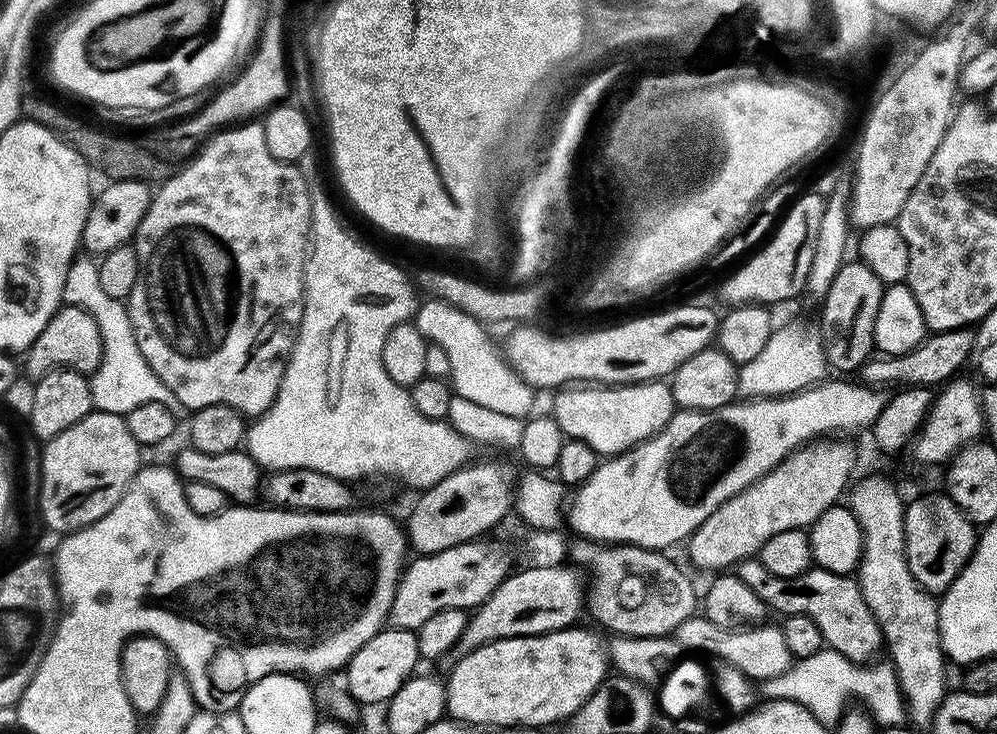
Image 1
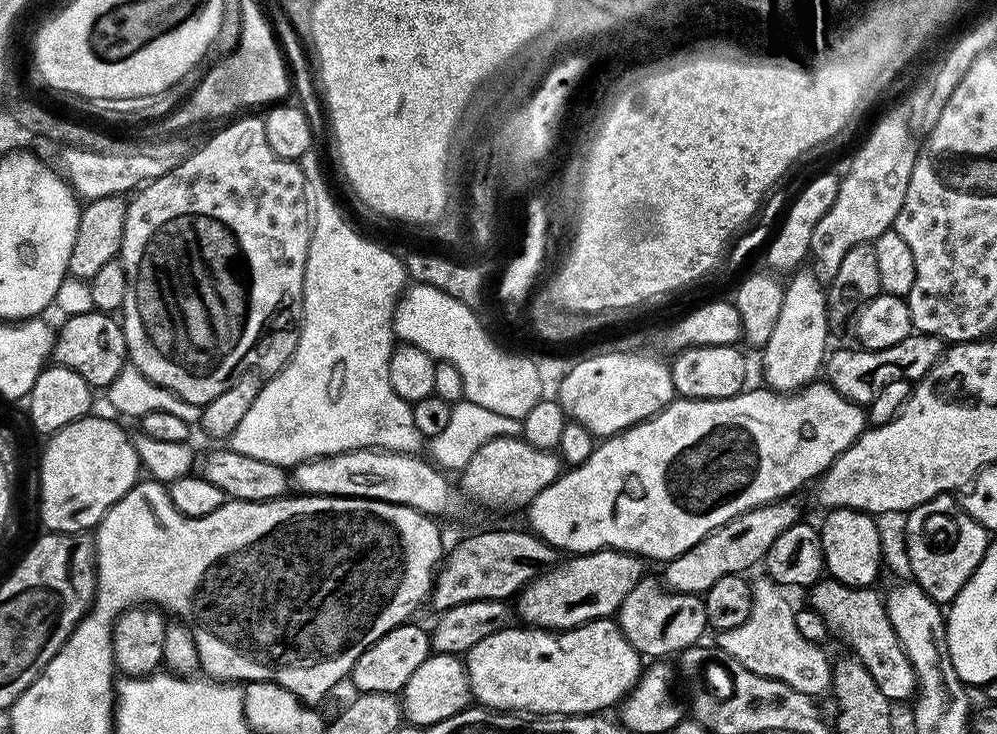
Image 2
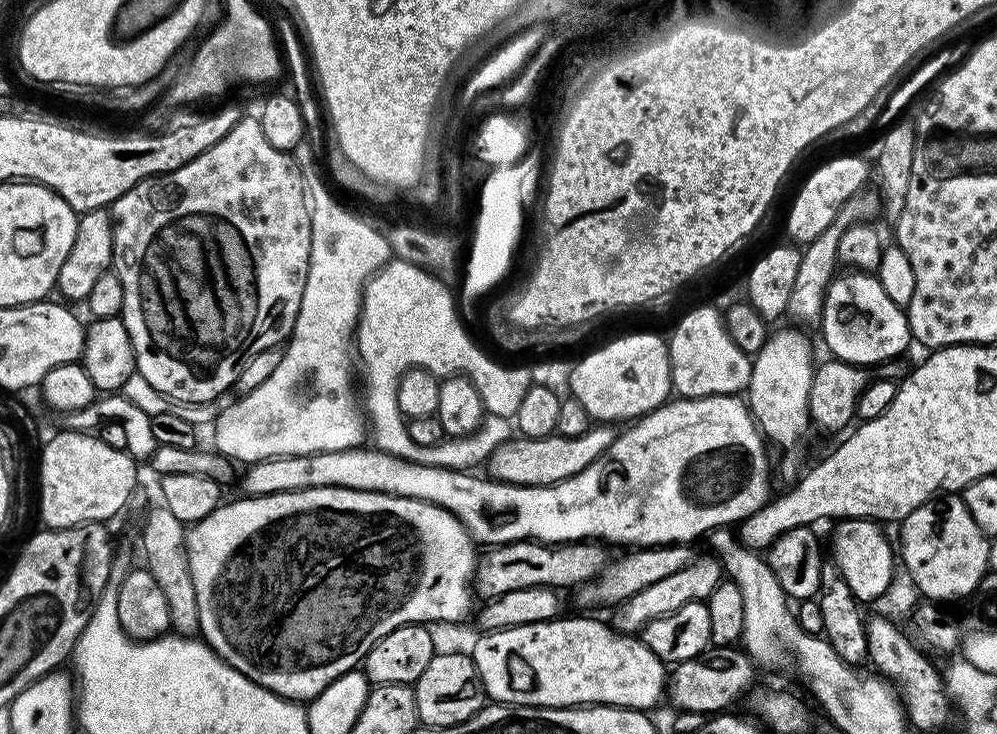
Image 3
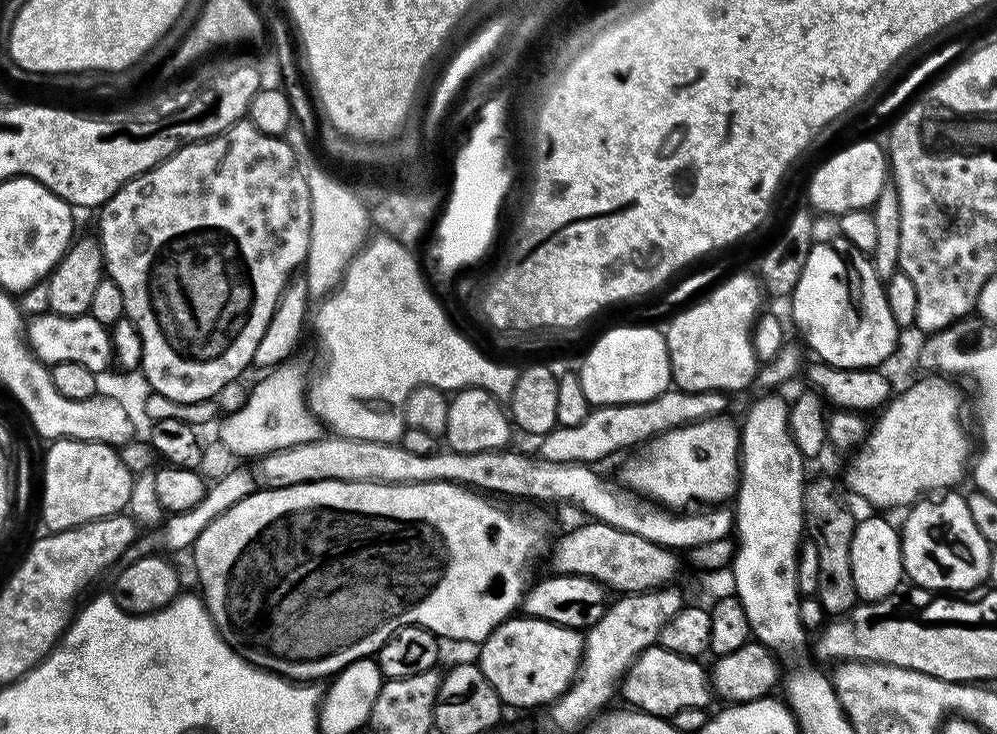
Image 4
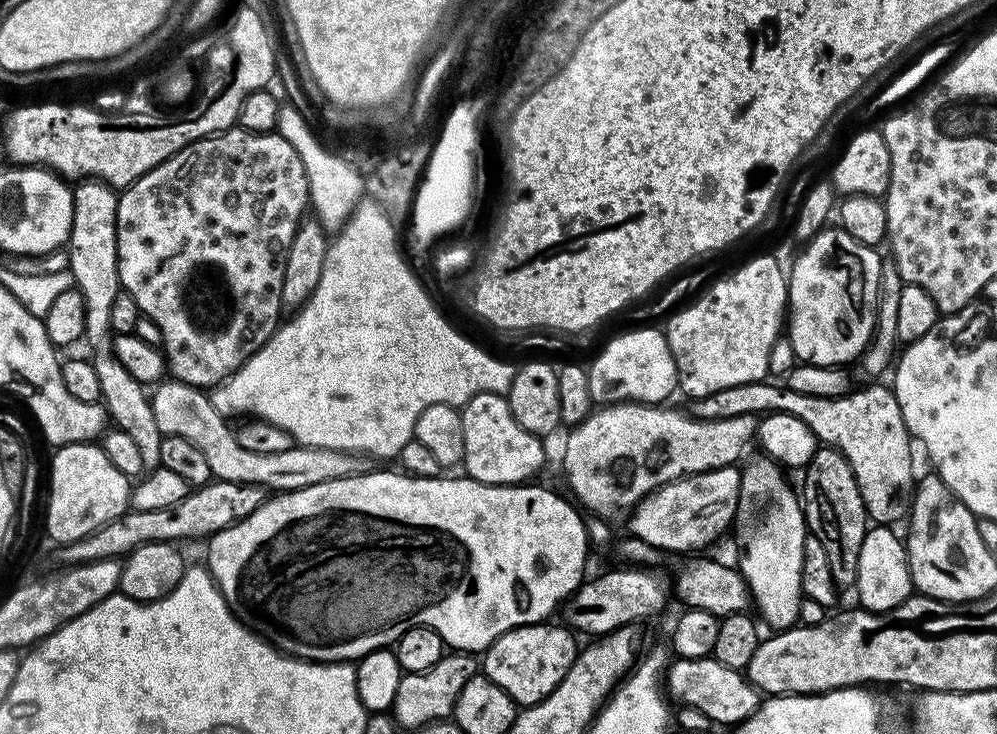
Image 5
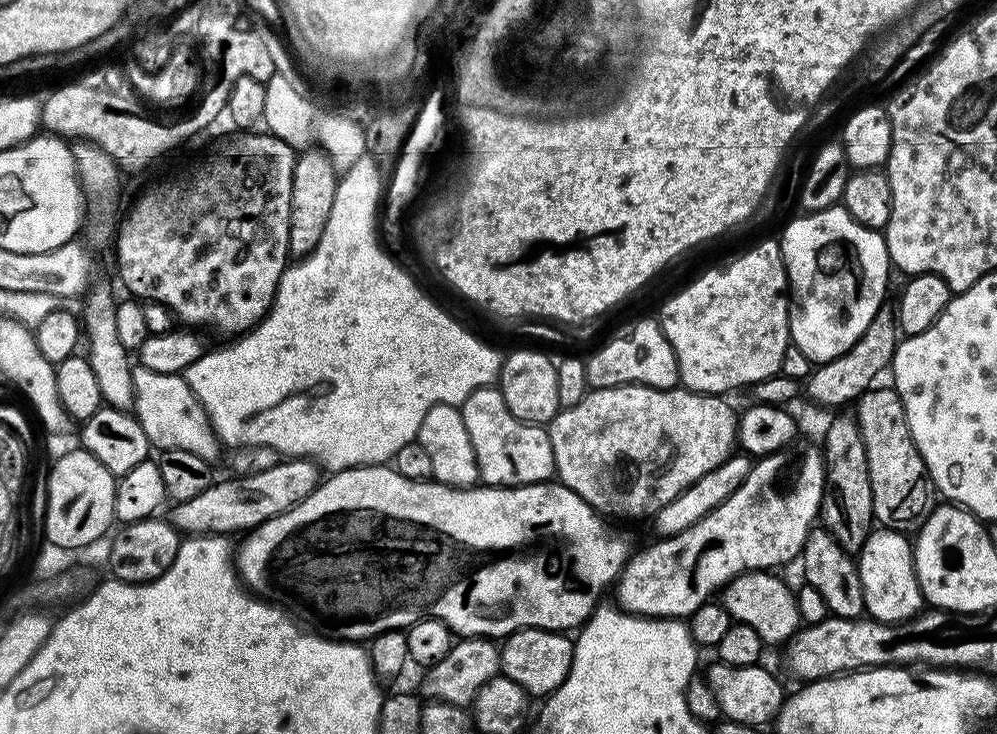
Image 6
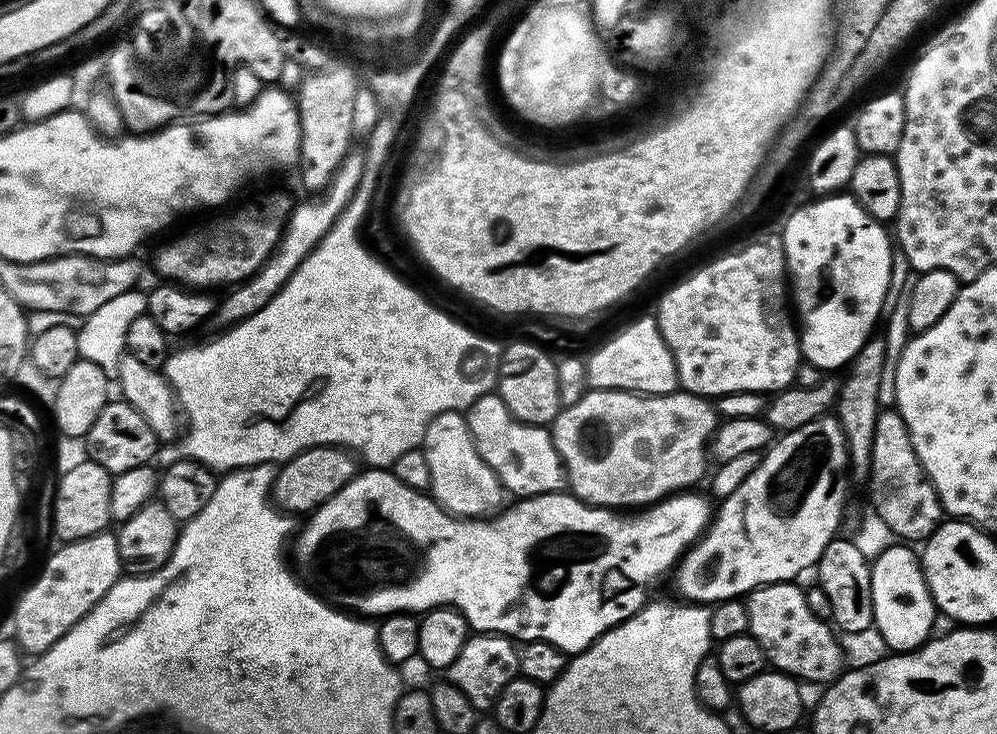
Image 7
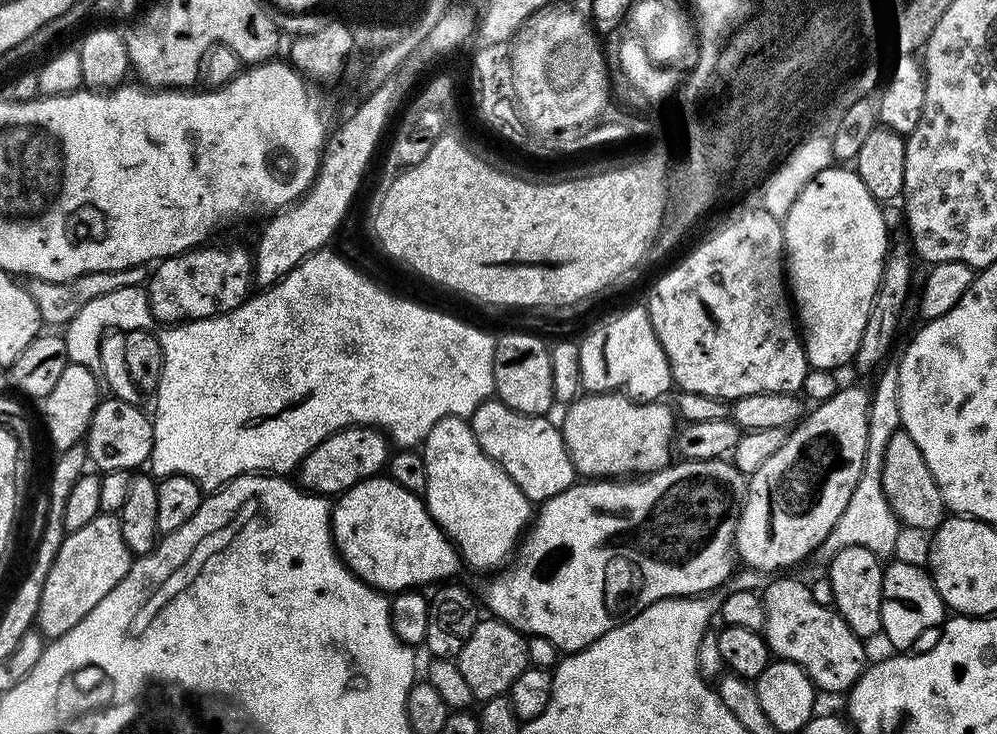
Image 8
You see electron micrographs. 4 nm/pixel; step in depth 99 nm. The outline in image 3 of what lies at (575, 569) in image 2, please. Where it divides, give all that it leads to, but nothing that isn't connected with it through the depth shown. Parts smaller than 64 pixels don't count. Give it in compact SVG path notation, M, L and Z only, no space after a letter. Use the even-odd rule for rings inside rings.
M691 543L663 544L660 547L641 547L618 560L613 559L599 576L589 583L581 585L576 591L576 600L584 610L592 610L596 606L612 608L640 592L646 586L654 586L654 582L662 582L662 578L670 578L670 574L678 574L682 566L692 563L694 553Z

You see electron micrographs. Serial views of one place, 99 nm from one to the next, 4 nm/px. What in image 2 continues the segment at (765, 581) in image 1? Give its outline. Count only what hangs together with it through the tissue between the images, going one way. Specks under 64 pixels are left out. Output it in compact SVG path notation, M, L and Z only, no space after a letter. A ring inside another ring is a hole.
M824 578L812 585L807 593L807 603L824 619L827 631L832 636L841 636L848 643L847 651L859 658L866 670L870 670L870 678L878 682L878 690L882 690L890 702L911 701L916 691L914 666L910 666L910 658L906 658L906 650L902 650L898 634L894 634L894 626L890 626L885 597L881 593L879 596L876 590L872 586L851 588L837 580Z

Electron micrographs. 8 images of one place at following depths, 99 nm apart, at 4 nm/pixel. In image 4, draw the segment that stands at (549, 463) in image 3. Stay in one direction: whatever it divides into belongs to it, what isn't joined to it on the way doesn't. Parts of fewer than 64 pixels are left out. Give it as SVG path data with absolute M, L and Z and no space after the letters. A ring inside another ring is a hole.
M672 386L668 391L650 398L646 402L633 404L601 404L593 407L582 418L578 426L559 426L552 429L539 441L539 459L549 460L554 464L586 464L596 466L599 460L612 456L622 448L634 444L644 446L663 436L674 428L698 423L712 417L723 417L728 411L727 392L683 392L681 388Z

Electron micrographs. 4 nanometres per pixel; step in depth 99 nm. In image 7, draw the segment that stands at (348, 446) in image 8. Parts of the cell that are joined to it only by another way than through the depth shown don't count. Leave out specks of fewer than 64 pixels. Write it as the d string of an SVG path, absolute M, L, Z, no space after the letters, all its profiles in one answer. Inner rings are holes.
M339 446L307 448L279 465L280 473L277 476L275 473L270 484L271 499L285 513L311 513L319 504L326 503L346 482L353 480L358 475L356 464L358 465L357 457L346 448Z

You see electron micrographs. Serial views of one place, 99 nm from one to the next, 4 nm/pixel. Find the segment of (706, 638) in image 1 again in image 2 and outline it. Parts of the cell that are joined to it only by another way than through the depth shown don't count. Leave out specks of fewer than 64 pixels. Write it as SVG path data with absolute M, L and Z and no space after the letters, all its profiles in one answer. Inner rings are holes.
M767 576L753 579L751 586L750 618L742 626L715 635L719 651L734 657L751 673L784 681L799 693L813 698L826 694L832 683L831 661L821 645L806 640L800 634L795 622L795 607L785 597L785 591Z

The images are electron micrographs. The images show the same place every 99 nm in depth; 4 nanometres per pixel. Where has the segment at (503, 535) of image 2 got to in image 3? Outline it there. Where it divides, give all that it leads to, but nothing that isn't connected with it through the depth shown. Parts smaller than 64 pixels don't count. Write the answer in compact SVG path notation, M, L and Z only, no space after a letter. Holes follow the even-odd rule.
M519 540L513 544L498 544L479 557L474 577L477 597L495 598L508 591L540 587L562 590L575 589L591 583L610 563L609 549L600 542L542 544L534 540ZM605 548L605 549L604 549Z

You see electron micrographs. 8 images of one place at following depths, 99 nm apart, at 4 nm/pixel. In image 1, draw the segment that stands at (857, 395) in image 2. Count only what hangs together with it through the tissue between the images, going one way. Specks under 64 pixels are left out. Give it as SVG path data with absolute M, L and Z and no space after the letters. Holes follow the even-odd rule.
M971 327L955 328L945 332L932 332L916 348L901 356L881 355L864 365L862 378L865 385L887 389L896 386L940 386L953 379L964 363L973 359L978 348L978 336ZM880 359L880 360L879 360Z

